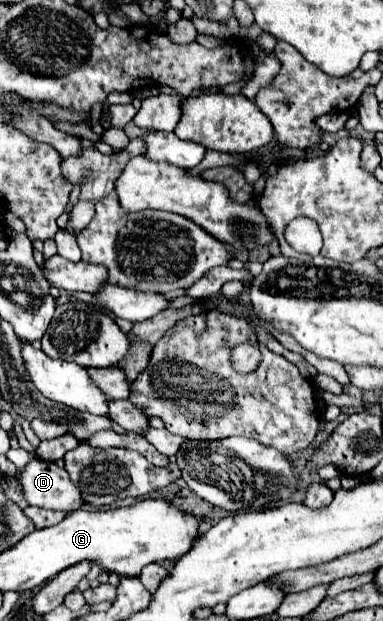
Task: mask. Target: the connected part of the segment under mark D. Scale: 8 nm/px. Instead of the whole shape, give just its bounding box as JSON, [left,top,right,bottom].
[19,460,85,512]

